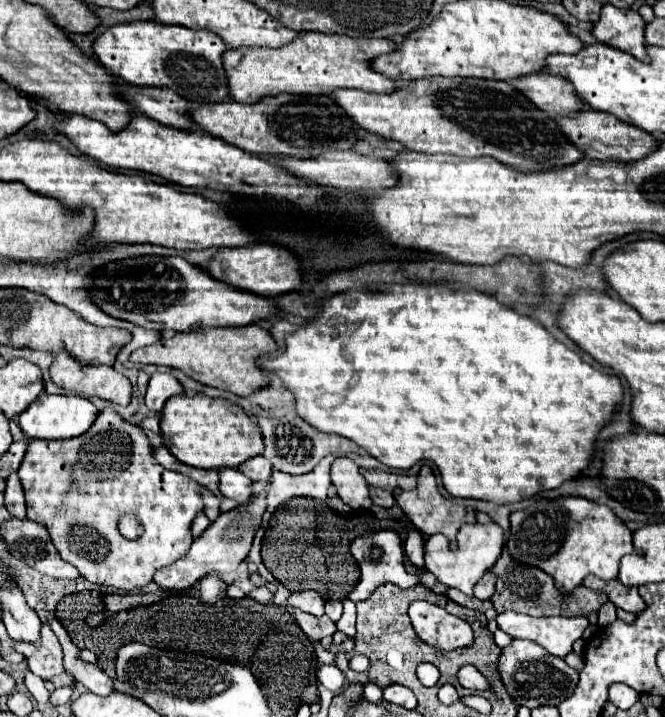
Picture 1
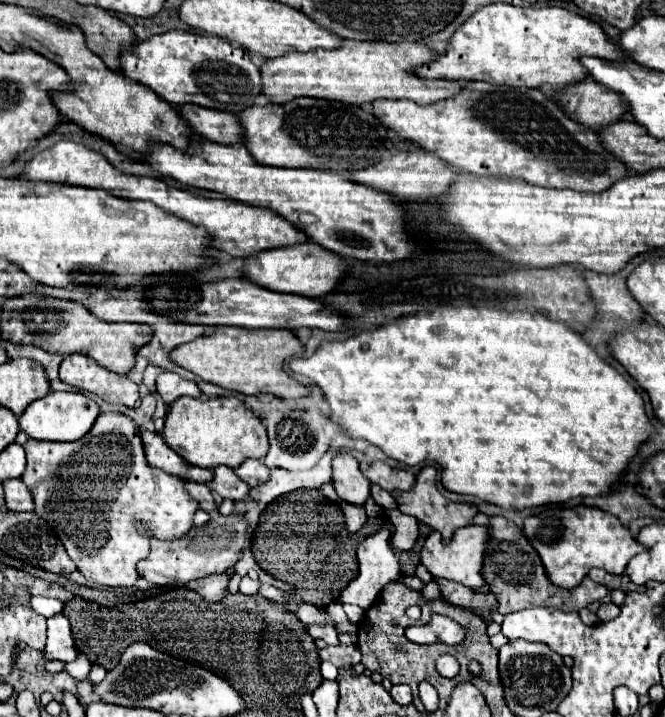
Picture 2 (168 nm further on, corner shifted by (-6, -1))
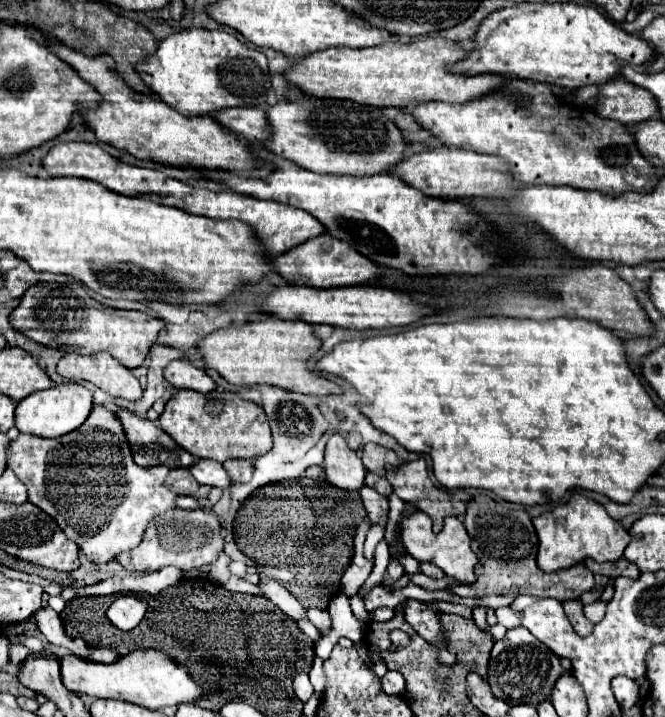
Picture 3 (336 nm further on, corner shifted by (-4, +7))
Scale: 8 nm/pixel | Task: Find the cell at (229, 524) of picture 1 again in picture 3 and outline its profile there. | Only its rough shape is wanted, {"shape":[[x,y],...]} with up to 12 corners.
{"shape":[[216,511],[154,519],[124,569],[212,565],[224,551]]}

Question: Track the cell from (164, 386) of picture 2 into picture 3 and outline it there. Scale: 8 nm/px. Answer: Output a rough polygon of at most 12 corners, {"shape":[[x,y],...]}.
{"shape":[[188,361],[166,365],[164,379],[176,389],[210,393],[216,387]]}

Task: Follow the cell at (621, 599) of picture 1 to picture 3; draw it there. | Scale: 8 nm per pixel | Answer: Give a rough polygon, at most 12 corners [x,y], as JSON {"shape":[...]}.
{"shape":[[586,559],[592,573],[610,579],[638,579],[640,571],[634,563],[618,559],[614,563],[596,563]]}

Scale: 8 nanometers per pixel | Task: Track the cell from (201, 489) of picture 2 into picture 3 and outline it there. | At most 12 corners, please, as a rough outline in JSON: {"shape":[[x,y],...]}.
{"shape":[[172,469],[166,487],[176,495],[194,495],[200,489],[188,469]]}

